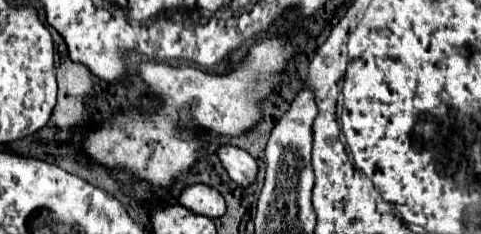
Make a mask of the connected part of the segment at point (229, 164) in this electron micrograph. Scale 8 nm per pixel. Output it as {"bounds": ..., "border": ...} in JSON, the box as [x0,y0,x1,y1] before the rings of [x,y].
{"bounds":[217,144,257,186],"border":[[[225,144],[225,146],[217,148],[217,154],[219,154],[219,160],[221,160],[223,168],[229,172],[233,182],[237,182],[239,186],[249,186],[255,180],[257,162],[249,152],[241,150],[237,146]]]}

